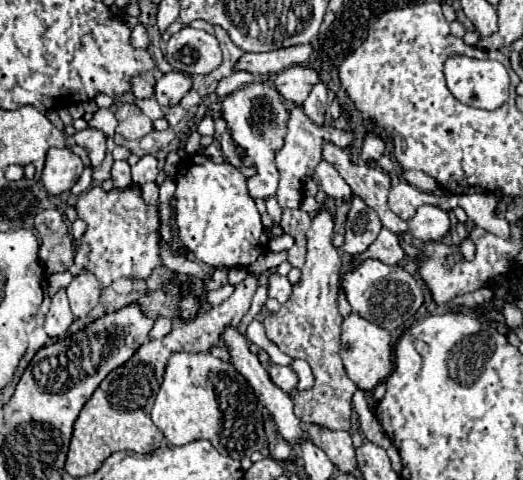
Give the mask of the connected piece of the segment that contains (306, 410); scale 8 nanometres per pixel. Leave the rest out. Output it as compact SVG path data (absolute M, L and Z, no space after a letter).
M322 210L314 216L310 230L306 232L308 254L306 264L302 268L300 282L294 286L292 296L286 304L282 304L280 312L268 314L264 318L266 336L288 356L302 358L310 364L314 374L314 386L304 392L294 394L294 412L304 424L318 424L328 430L350 430L350 414L352 414L352 394L358 386L346 376L340 354L340 324L342 316L338 312L338 284L342 274L342 258L338 250L332 246L334 234L332 216Z

